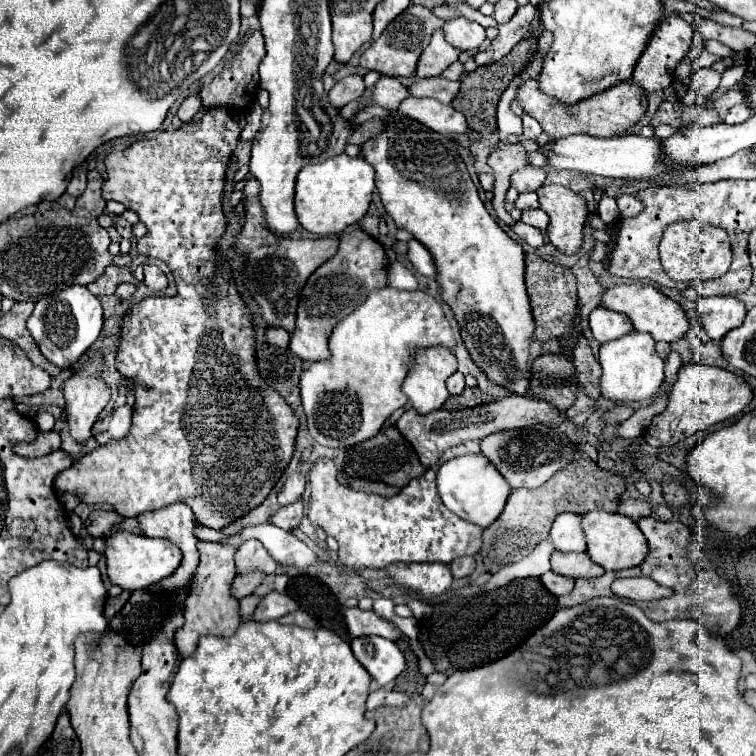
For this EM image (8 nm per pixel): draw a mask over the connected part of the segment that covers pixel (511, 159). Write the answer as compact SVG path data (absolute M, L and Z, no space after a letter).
M502 144L502 150L496 150L488 156L488 166L492 168L492 176L494 176L492 204L494 204L498 218L508 226L514 224L512 216L504 208L504 196L506 196L506 190L510 188L510 174L512 170L522 168L526 164L528 164L526 150L520 144Z

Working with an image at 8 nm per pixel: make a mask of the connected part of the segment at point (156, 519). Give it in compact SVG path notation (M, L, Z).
M172 504L172 506L166 506L162 510L156 510L156 512L144 512L144 514L138 516L138 520L140 520L142 534L152 536L152 538L166 538L166 540L170 540L172 544L176 544L182 550L180 568L172 576L164 578L160 584L154 584L148 590L150 592L158 592L160 588L184 588L190 582L190 578L192 578L192 574L194 574L194 570L198 566L198 550L196 550L196 542L198 540L194 536L194 524L196 522L194 522L194 514L192 514L190 506L186 506L186 504Z

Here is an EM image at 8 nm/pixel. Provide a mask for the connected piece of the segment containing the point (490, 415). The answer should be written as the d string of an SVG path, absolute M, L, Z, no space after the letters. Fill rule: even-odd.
M502 398L490 404L482 404L476 408L464 408L464 410L436 410L430 414L420 416L416 410L406 410L402 418L398 420L398 430L404 434L404 438L414 446L414 450L420 456L420 462L426 468L432 468L438 464L440 456L444 450L450 446L462 444L466 440L482 440L484 436L490 436L492 432L502 432L502 430L514 430L514 426L528 426L528 424L562 424L564 414L552 404L544 400L528 400L528 398ZM424 428L424 436L422 436Z

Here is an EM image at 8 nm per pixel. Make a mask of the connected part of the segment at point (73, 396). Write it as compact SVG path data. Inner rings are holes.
M100 350L64 382L66 414L70 434L76 442L86 442L92 436L92 426L110 400L110 388L102 378L102 366L104 354Z

